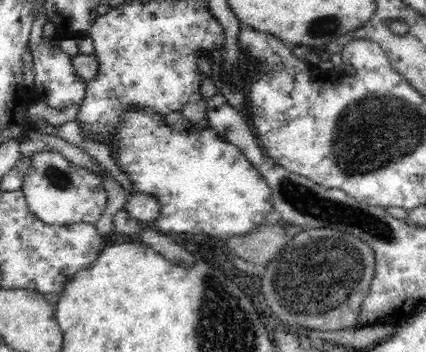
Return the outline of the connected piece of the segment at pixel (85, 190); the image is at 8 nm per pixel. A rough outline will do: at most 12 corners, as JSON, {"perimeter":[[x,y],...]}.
{"perimeter":[[34,152],[22,193],[46,224],[96,224],[102,180]]}

